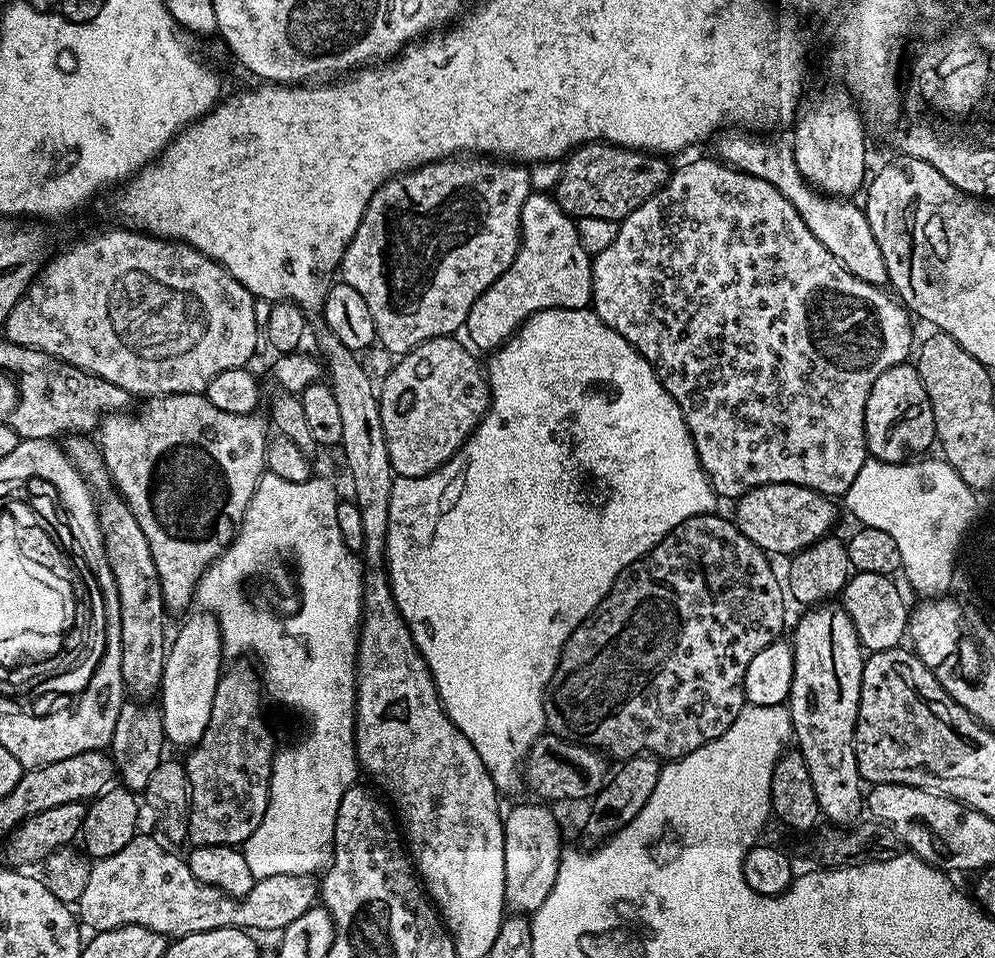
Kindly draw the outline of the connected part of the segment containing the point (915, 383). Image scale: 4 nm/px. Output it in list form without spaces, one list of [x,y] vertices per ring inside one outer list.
[[[905,362],[890,366],[870,386],[870,398],[866,398],[864,433],[868,455],[873,460],[902,464],[919,457],[936,440],[934,410],[930,398],[926,398],[926,386],[918,374],[915,363]]]

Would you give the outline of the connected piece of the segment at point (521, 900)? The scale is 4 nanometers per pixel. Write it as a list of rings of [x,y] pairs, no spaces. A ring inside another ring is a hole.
[[[540,802],[520,804],[504,821],[504,903],[513,913],[539,910],[550,894],[560,865],[560,828],[551,807]],[[544,807],[544,808],[543,808]]]

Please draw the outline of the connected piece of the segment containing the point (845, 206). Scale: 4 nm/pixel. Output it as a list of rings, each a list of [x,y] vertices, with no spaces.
[[[728,130],[715,141],[715,155],[731,168],[740,172],[748,172],[754,178],[762,178],[762,182],[770,182],[798,210],[802,222],[810,226],[810,234],[850,270],[862,282],[884,286],[889,283],[886,262],[883,261],[882,251],[875,241],[874,233],[867,220],[865,209],[848,198],[826,196],[817,192],[807,180],[802,178],[798,166],[794,162],[791,143],[780,140],[755,140],[753,133],[748,130]]]

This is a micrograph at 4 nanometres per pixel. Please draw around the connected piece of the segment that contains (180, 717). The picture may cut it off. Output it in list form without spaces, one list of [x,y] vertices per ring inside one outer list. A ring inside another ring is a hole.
[[[196,610],[192,617],[176,632],[176,637],[171,637],[166,648],[164,669],[162,670],[162,682],[158,693],[158,707],[162,726],[164,727],[164,739],[169,745],[183,750],[191,750],[206,734],[206,726],[210,726],[210,706],[214,706],[214,690],[218,690],[218,682],[222,675],[220,660],[225,659],[224,641],[220,638],[220,623],[208,610]]]

